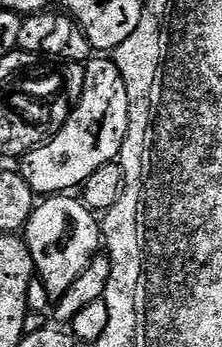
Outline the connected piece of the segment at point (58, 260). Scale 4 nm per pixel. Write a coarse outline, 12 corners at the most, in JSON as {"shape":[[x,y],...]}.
{"shape":[[82,198],[35,208],[25,242],[52,300],[101,251],[101,223]]}

